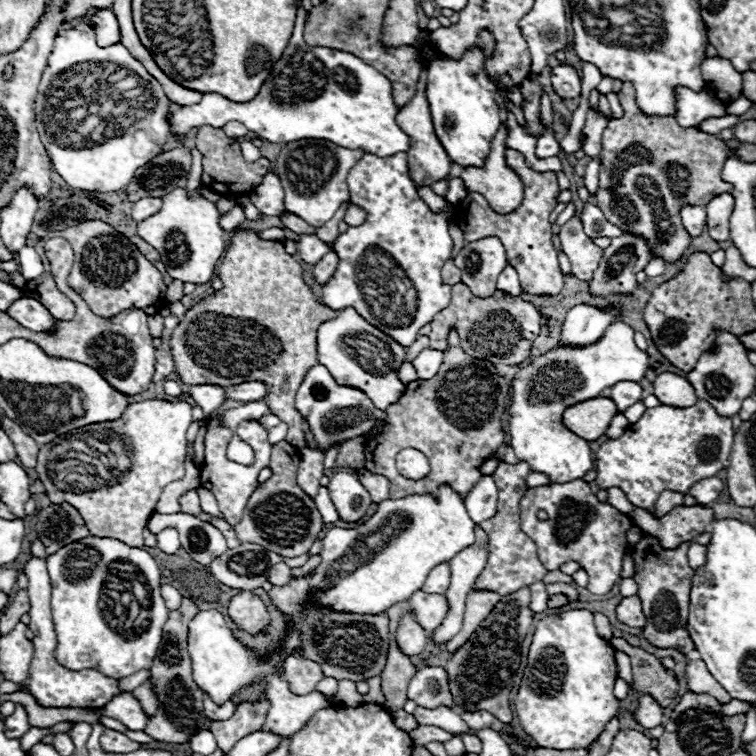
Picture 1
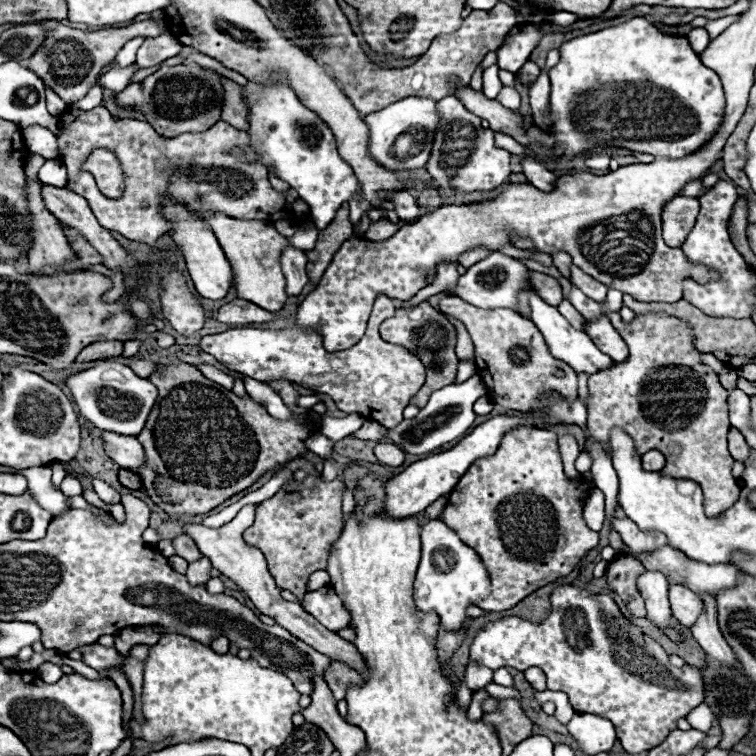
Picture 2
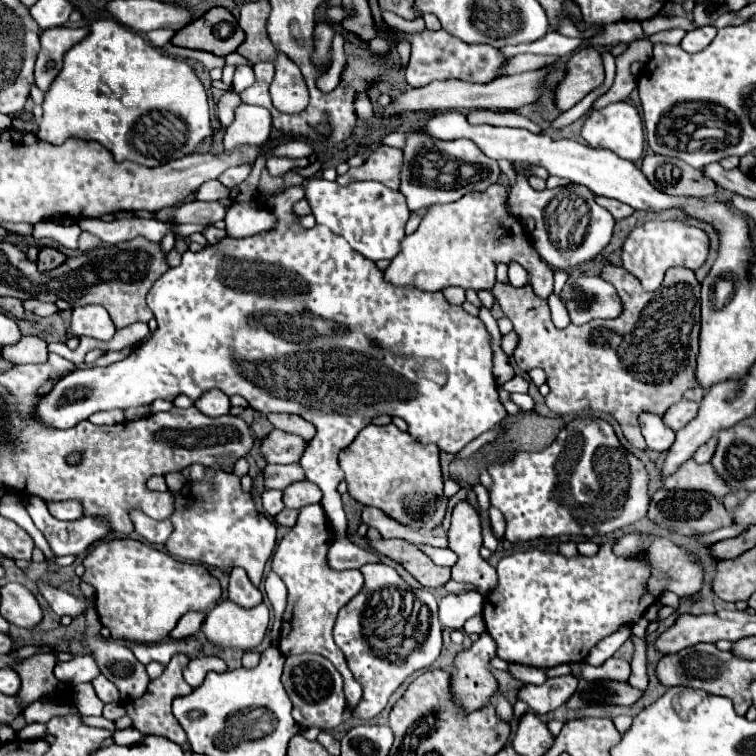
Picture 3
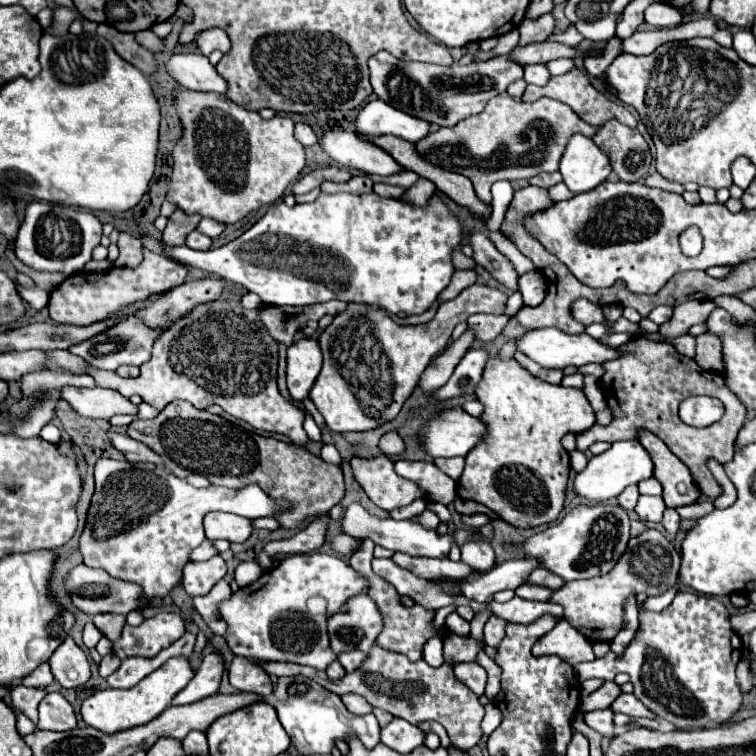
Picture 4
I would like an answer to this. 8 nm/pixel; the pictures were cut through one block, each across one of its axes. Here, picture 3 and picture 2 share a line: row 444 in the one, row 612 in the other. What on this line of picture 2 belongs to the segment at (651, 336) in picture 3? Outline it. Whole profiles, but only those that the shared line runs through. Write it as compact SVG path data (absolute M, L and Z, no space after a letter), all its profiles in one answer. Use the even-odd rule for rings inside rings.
M620 556L618 562L612 562L606 576L608 576L608 584L610 588L626 602L626 606L632 610L634 616L644 616L646 608L644 608L644 600L636 588L636 578L644 572L646 568L630 558L630 556Z

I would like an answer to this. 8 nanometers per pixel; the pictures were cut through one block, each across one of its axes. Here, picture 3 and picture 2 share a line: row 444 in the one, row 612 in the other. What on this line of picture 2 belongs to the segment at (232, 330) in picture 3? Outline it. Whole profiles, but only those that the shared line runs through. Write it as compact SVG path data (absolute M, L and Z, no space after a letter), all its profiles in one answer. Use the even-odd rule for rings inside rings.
M430 520L422 528L422 560L414 582L414 602L422 612L434 610L440 616L440 624L448 630L458 630L466 620L466 608L472 598L484 598L490 594L488 572L480 556L466 546L446 524ZM324 586L316 592L306 592L302 606L308 614L312 614L322 626L330 628L332 632L346 628L346 624L350 622L350 612L344 610L338 594L330 586Z

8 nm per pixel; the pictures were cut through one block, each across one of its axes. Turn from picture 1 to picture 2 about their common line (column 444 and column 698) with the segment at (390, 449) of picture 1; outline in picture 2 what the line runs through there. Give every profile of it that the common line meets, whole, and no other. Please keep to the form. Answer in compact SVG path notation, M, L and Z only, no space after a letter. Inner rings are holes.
M608 312L608 318L626 340L630 354L626 362L614 362L610 368L600 370L588 378L588 430L598 444L606 444L610 430L620 426L626 434L632 436L638 454L646 454L648 450L660 450L666 456L666 466L662 468L662 474L698 482L704 492L706 516L720 516L722 512L726 512L726 508L732 508L740 496L740 486L732 476L734 458L730 456L726 442L726 434L730 430L728 392L722 388L718 374L698 360L700 352L694 346L692 328L684 320L678 320L676 316L666 316L662 312L638 314L630 324L622 322L620 312Z

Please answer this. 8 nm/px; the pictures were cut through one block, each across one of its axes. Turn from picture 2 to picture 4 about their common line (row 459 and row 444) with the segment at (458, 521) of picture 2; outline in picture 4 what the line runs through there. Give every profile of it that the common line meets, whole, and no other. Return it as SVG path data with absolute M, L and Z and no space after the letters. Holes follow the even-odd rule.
M490 358L478 384L476 396L484 404L484 414L480 418L488 424L488 436L486 442L480 442L480 446L470 450L470 454L466 456L466 468L456 484L458 496L484 504L498 518L516 528L534 528L554 522L564 506L564 490L570 472L568 452L562 448L560 440L564 434L580 434L596 422L596 412L592 410L586 394L580 388L546 384L544 380L528 374L514 360L504 362L498 358Z

